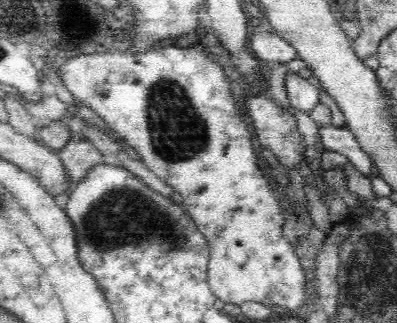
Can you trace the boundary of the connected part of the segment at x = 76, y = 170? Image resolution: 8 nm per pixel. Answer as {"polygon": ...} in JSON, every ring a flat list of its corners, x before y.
{"polygon":[[74,133,68,144,57,152,63,161,64,168,68,169,68,173,70,173,70,188,66,190,65,194,60,194,64,200,94,163,103,164,103,154,88,137,82,137,78,133]]}

